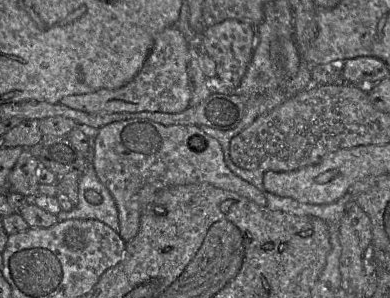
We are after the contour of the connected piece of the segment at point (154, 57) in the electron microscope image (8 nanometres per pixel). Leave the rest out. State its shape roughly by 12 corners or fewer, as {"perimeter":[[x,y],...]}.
{"perimeter":[[166,28],[118,89],[65,96],[86,113],[180,113],[190,46]]}

